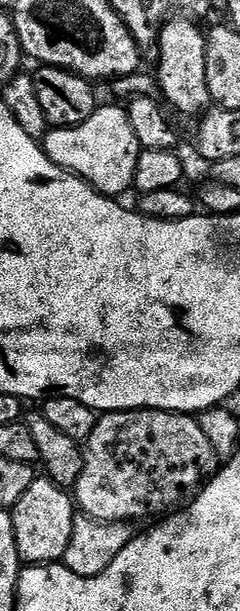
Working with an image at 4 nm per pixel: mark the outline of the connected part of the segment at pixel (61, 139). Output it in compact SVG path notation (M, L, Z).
M104 106L97 107L80 125L53 127L44 136L42 147L50 162L79 176L103 196L113 198L123 197L123 192L133 187L142 151L138 138L134 138L127 111L123 107Z

